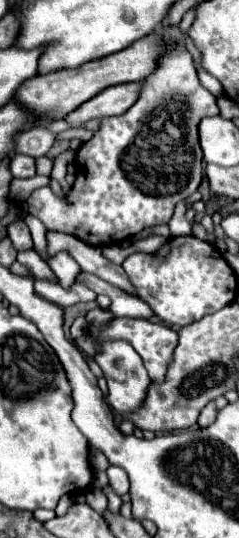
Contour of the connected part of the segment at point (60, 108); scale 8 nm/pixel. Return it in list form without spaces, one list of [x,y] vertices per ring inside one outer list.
[[[178,25],[162,27],[160,33],[152,33],[150,37],[142,37],[128,49],[122,49],[118,53],[112,53],[102,59],[94,59],[88,63],[82,63],[76,69],[58,69],[46,75],[36,75],[28,79],[16,95],[16,101],[26,105],[30,111],[34,111],[40,117],[64,117],[76,107],[80,107],[84,101],[92,99],[100,91],[112,85],[130,83],[130,81],[142,81],[148,75],[152,75],[158,69],[158,61],[162,55],[166,55],[170,45],[184,45],[184,33],[178,29]]]

